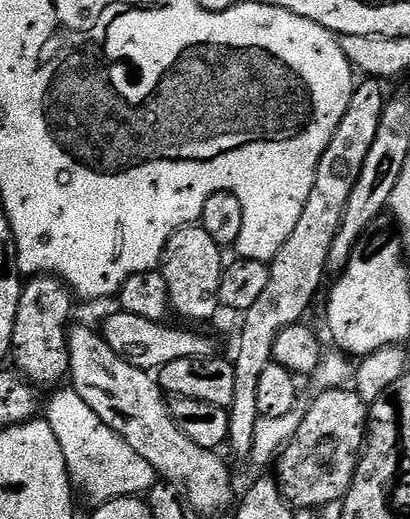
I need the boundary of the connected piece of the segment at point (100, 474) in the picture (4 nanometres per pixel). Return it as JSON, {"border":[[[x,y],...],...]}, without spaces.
{"border":[[[72,387],[61,388],[56,390],[58,393],[49,401],[47,420],[51,431],[55,431],[55,439],[59,439],[59,447],[63,447],[63,459],[74,486],[80,492],[82,489],[93,503],[148,494],[159,481],[151,463],[147,463],[143,455],[131,451],[131,443],[107,427],[107,423],[103,423],[103,419],[99,419],[99,415],[95,415],[95,411],[91,411],[83,399],[79,399]]]}

